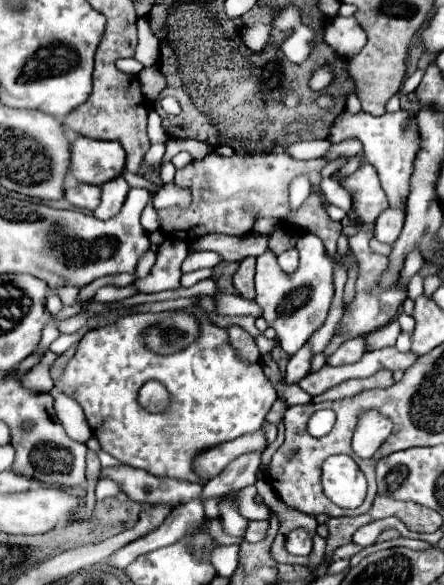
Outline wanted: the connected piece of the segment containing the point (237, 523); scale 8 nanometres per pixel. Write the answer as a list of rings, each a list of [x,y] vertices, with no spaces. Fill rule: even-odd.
[[[223,496],[219,508],[221,508],[221,522],[223,522],[225,532],[233,534],[233,536],[243,536],[245,528],[247,528],[247,520],[237,512],[233,500]]]

